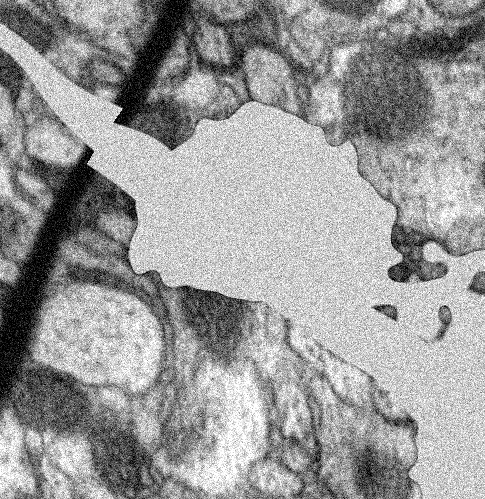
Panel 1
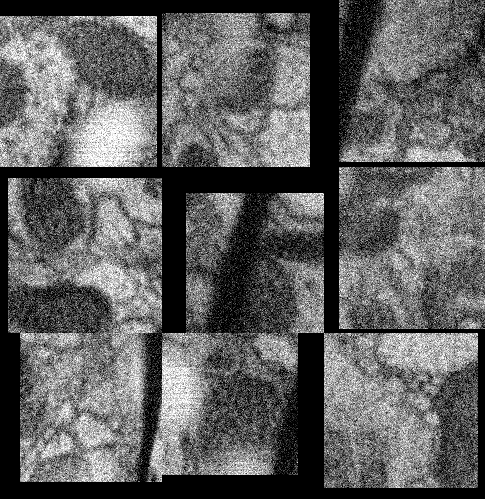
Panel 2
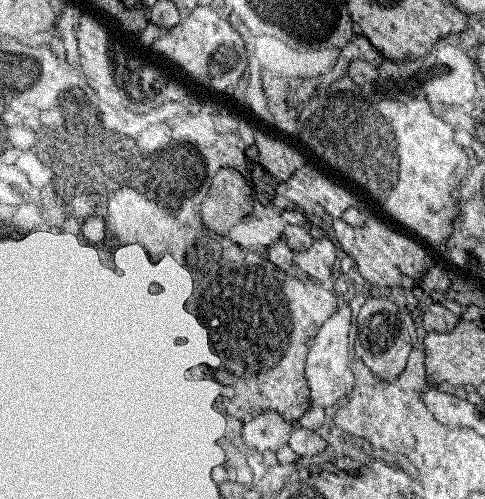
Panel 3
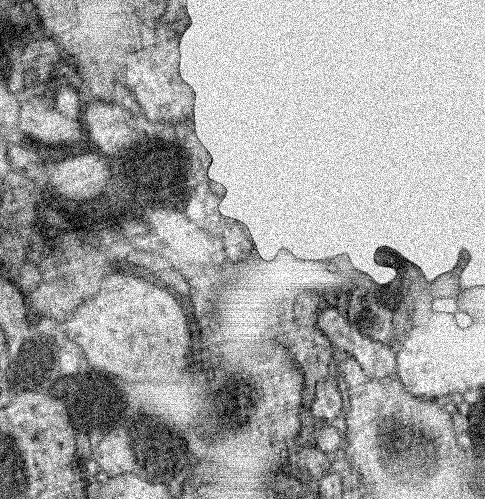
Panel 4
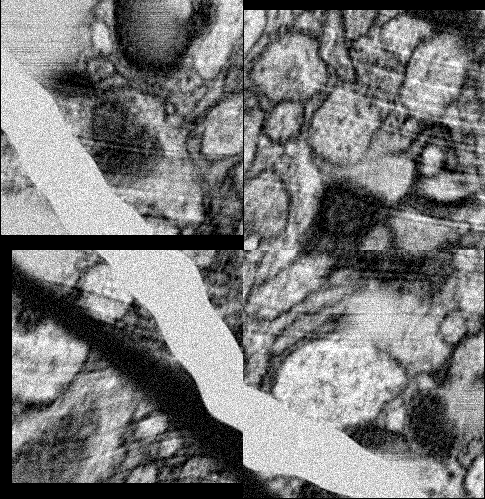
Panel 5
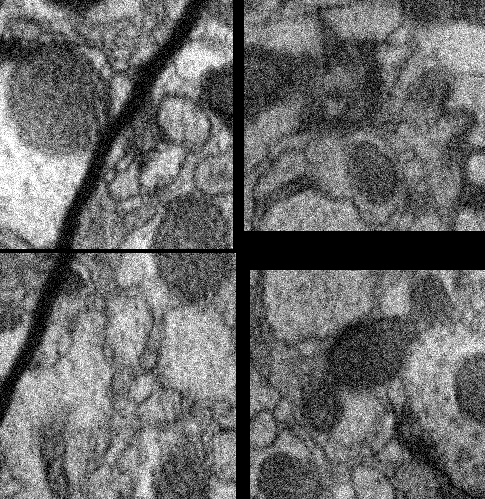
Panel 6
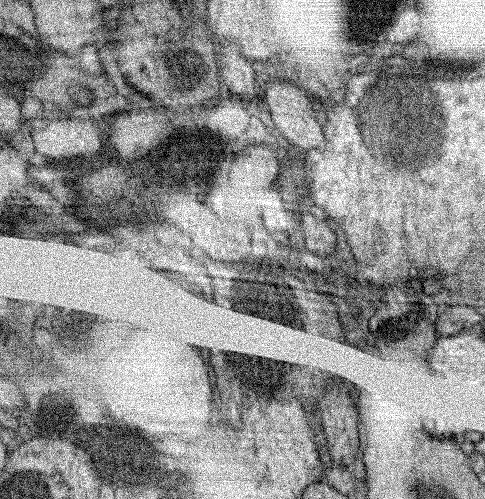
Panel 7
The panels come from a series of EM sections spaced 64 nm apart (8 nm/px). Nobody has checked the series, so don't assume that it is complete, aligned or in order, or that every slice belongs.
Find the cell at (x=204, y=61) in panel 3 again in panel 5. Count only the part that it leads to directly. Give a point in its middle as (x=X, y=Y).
(x=291, y=72)

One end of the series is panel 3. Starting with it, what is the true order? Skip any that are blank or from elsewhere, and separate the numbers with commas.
3, 2, 6, 7, 1, 4, 5

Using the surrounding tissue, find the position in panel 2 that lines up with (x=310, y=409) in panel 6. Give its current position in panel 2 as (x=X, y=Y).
(x=39, y=411)

